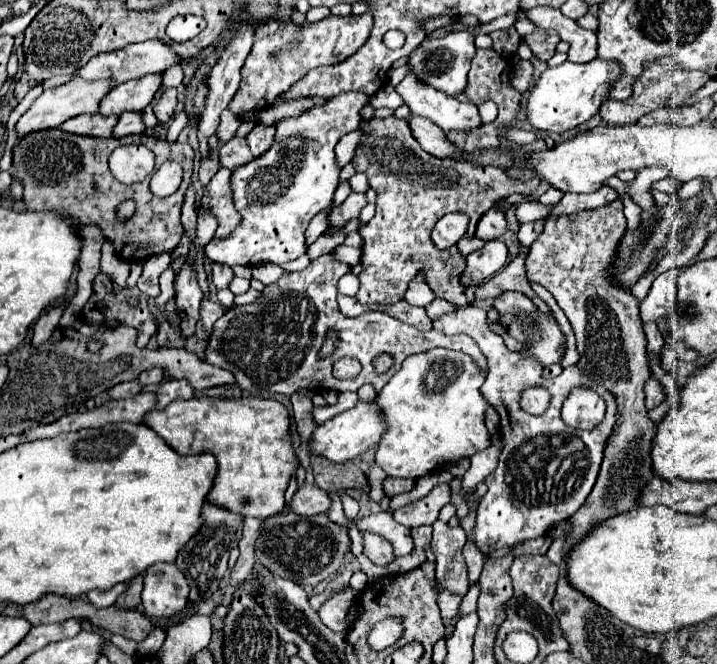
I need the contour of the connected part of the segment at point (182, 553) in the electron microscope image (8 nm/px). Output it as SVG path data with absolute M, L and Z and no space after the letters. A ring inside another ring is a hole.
M205 504L203 506L203 524L201 528L193 534L193 538L179 550L175 564L179 566L179 570L183 570L189 586L191 586L191 594L189 600L199 604L205 598L209 598L211 594L217 592L219 588L219 580L225 576L227 572L227 560L229 560L229 552L233 546L237 546L237 542L241 540L241 532L243 532L243 518L239 514L231 514L219 506L211 506Z

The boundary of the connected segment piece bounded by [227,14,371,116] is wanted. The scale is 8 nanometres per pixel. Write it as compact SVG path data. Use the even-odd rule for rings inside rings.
M371 14L363 16L329 16L315 24L293 24L283 22L279 18L269 18L261 22L255 30L255 44L251 54L247 56L243 68L241 68L241 84L235 92L235 98L231 100L231 106L227 106L235 116L241 116L251 110L263 110L265 106L271 106L281 94L289 92L291 86L303 78L309 70L319 66L333 66L343 62L345 58L353 56L359 46L367 40L367 34L371 32Z

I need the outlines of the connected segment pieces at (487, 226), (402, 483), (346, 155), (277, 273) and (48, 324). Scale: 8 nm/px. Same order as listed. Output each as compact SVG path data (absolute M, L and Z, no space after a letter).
M491 208L477 224L477 238L481 238L483 242L489 242L489 240L495 240L499 238L501 234L507 232L507 224L505 224L505 216Z
M385 478L383 480L383 492L387 498L393 498L401 492L409 492L413 490L415 480L405 480L405 478Z
M361 130L350 132L342 136L335 146L337 162L341 169L351 161L351 158L353 158L362 135L363 132L361 132Z
M263 262L263 264L259 264L259 266L255 266L255 268L253 268L251 278L259 280L259 282L263 282L263 284L267 286L267 284L277 282L283 274L285 274L285 272L283 272L277 264L267 264L267 262Z
M65 300L65 304L57 306L57 308L49 308L49 312L45 312L37 322L35 322L35 336L33 336L33 346L41 346L51 332L59 326L59 318L63 314L63 310L69 306L69 300Z

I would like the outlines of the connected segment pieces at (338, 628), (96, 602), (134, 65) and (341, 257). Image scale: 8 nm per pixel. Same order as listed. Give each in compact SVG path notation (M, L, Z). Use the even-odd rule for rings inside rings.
M347 588L345 592L337 592L333 598L329 598L321 606L319 614L321 614L321 620L327 628L331 628L333 632L345 632L347 630L347 620L345 618L347 618L349 606L355 602L355 594L359 594L359 592Z
M117 584L117 586L113 586L111 590L91 590L91 592L87 592L87 600L89 600L93 606L97 606L97 608L107 608L107 606L115 604L117 596L119 596L123 590L127 590L127 584Z
M147 40L147 42L131 44L123 50L117 50L115 54L99 54L99 56L91 58L91 62L87 62L87 66L83 66L77 72L77 76L81 76L83 80L107 78L107 80L111 80L113 86L117 86L117 84L127 82L131 78L141 78L141 76L147 76L153 72L165 72L173 64L181 64L181 60L175 58L175 54L171 54L169 46L163 46L163 42L157 42L157 40Z
M341 244L333 251L333 253L335 253L334 256L337 260L345 262L352 267L360 262L362 250L360 248L353 248Z

